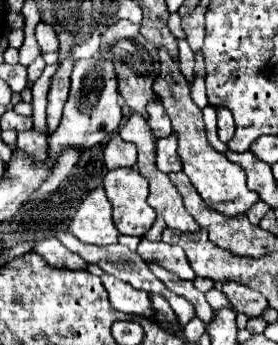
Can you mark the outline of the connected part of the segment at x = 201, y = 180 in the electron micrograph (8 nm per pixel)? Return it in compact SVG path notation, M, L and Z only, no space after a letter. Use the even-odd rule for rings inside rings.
M175 68L165 72L165 74L159 74L157 82L153 82L153 92L157 92L161 104L165 106L165 112L169 114L169 118L173 122L173 132L179 138L177 154L181 156L183 172L189 176L191 184L197 188L197 192L205 200L205 204L209 208L225 214L225 216L245 214L245 210L249 210L251 204L255 204L259 200L259 196L245 186L245 172L243 172L243 168L239 164L235 164L235 162L229 162L223 154L215 152L209 146L207 136L205 136L201 110L191 100L189 84L183 78L183 74L179 70L175 70Z

